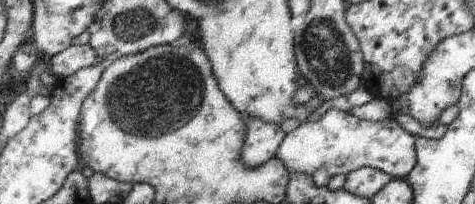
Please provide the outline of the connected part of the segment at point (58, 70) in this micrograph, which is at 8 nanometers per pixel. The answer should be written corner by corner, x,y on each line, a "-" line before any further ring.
87,44
71,45
66,50
48,58
47,62
58,80
71,76
81,68
97,64
98,59
93,48

